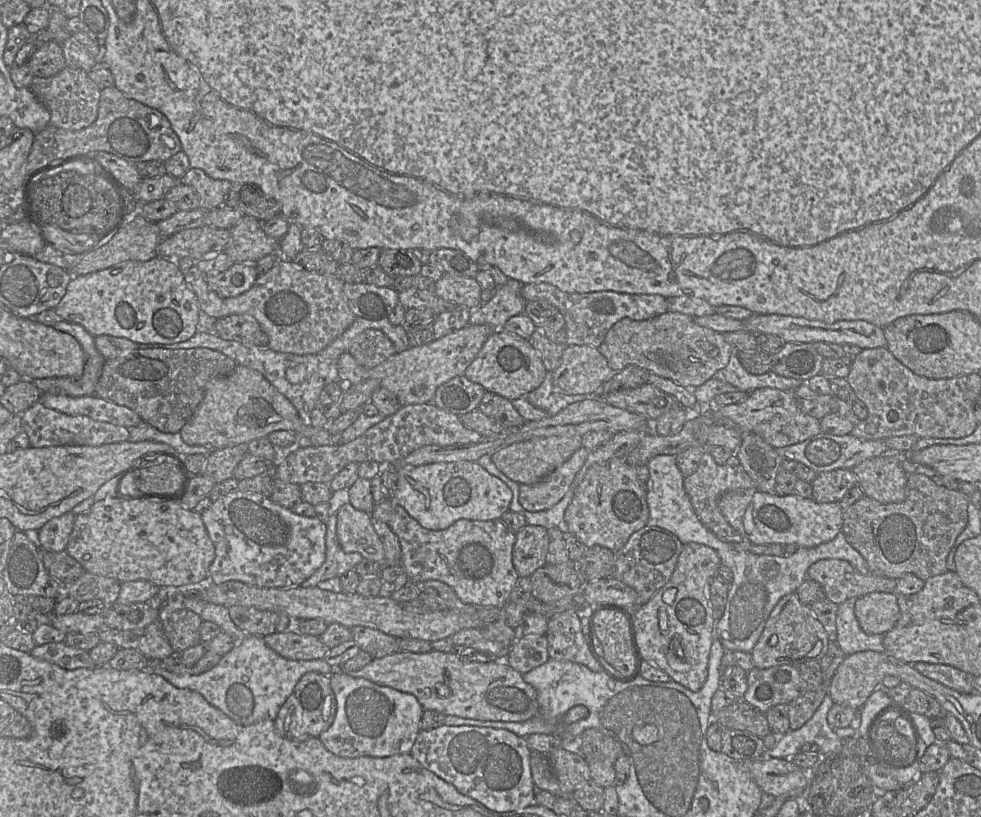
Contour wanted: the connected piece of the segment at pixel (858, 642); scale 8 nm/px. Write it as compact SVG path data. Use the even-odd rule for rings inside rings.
M850 598L838 605L837 643L846 656L862 651L885 652L884 634L867 634L862 630L854 612L856 599Z

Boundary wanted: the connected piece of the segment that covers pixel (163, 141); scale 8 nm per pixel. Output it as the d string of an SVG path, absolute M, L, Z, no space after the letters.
M115 86L102 89L95 122L81 130L65 130L48 125L34 136L33 144L26 161L26 174L38 167L73 157L85 157L97 152L108 152L131 163L150 160L166 161L182 150L181 142L171 127L167 117L134 99L128 98Z

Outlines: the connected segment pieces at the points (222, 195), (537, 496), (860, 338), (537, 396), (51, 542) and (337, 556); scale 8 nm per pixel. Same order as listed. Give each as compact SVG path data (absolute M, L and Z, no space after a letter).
M189 168L179 178L180 184L193 187L200 196L200 207L204 210L213 210L224 204L232 183L228 180L219 180L209 177L199 168Z
M581 446L566 462L534 484L520 484L519 502L529 512L547 510L557 504L572 486L589 450Z
M753 314L743 321L745 330L755 335L772 334L780 337L785 343L814 343L826 342L833 344L851 344L861 349L886 348L887 341L883 328L865 320L840 320L836 322L824 322L802 317L783 315Z
M547 372L543 383L527 395L528 401L535 407L554 416L571 404L583 401L591 396L582 394L563 395L553 391L552 372Z
M69 511L46 522L36 533L36 542L40 548L52 552L66 550L76 516Z
M332 513L325 521L326 524L326 558L323 565L302 584L302 588L316 587L320 582L331 578L340 578L362 561L360 553L346 553L337 538L337 513Z

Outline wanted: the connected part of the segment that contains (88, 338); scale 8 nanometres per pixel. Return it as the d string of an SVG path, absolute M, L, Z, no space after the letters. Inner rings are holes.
M54 309L45 310L33 317L39 323L73 336L81 345L86 357L84 371L80 377L49 377L29 379L42 393L67 396L95 395L97 382L106 362L104 356L96 349L94 337L80 324L63 320Z

